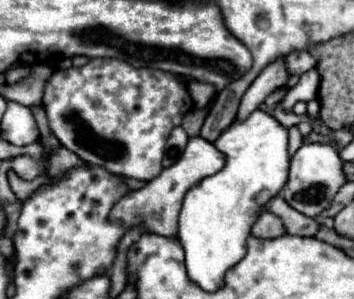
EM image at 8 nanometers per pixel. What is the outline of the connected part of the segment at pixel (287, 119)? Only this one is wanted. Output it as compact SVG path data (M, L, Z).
M276 106L274 116L276 116L276 120L278 120L282 126L286 126L286 128L290 128L290 126L298 126L300 120L308 120L306 114L304 114L304 116L296 116L296 114L292 114L292 112L290 112L290 114L284 114L280 106Z

